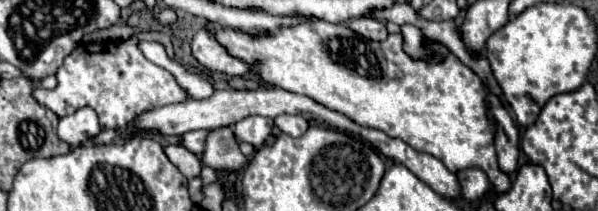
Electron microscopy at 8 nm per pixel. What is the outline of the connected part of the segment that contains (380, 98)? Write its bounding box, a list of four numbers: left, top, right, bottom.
[204,21,510,195]

